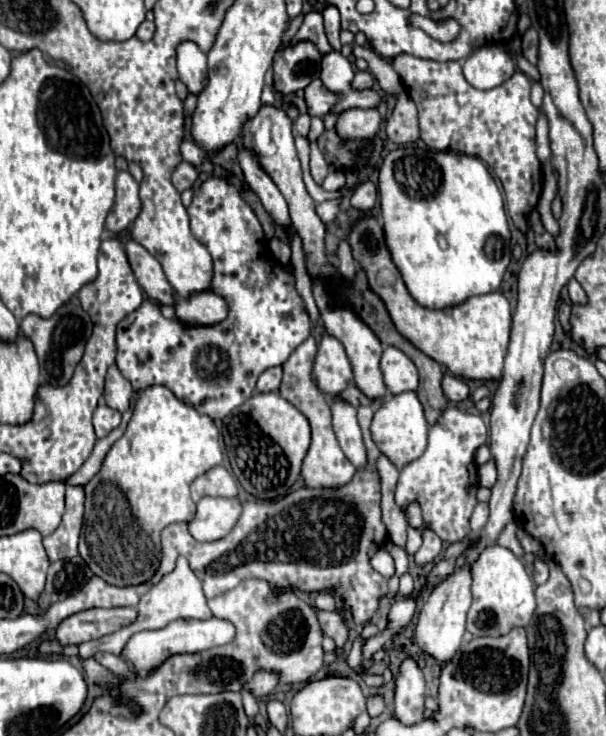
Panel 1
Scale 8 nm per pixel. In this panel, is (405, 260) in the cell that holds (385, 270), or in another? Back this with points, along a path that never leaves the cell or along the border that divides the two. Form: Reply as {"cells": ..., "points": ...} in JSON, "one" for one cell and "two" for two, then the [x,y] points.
{"cells":"two","points":[[381,218],[386,245],[390,250],[396,267],[398,267],[402,274],[402,279],[410,295],[420,305],[431,309]]}

